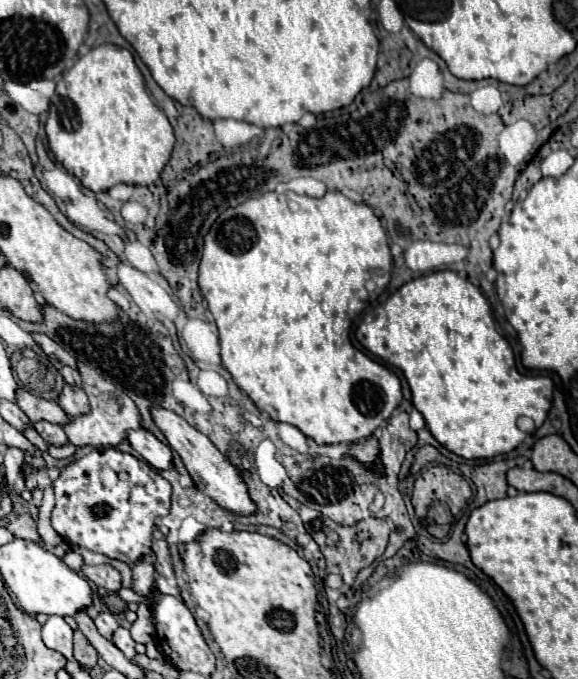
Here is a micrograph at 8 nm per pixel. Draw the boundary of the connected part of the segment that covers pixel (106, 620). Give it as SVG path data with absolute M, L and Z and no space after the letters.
M110 611L98 613L96 619L94 619L94 623L96 623L96 627L98 627L98 633L104 635L106 639L110 639L112 631L116 631L116 627L118 627L118 623L116 623L116 619L114 619L114 615L112 615Z

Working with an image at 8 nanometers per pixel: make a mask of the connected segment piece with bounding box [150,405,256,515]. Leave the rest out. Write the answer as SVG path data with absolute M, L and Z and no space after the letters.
M152 405L150 415L156 423L156 427L164 433L168 445L172 451L176 451L180 455L180 459L184 461L184 467L188 469L194 485L204 491L208 497L212 497L218 505L222 505L228 511L234 511L238 515L250 515L256 511L256 505L248 499L246 493L246 485L242 483L240 473L228 463L228 459L212 445L212 441L202 435L200 431L196 431L192 425L188 425L180 415L176 415L170 409L164 409L160 405Z

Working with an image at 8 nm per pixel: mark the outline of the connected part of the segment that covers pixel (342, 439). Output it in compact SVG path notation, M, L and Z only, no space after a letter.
M288 191L284 195L278 193L264 193L260 199L248 199L246 203L226 209L216 223L210 227L208 235L204 237L204 251L202 261L198 269L198 285L202 291L202 297L208 303L208 311L214 317L214 323L220 333L220 353L222 353L222 367L232 375L234 383L242 393L246 393L254 405L268 413L268 417L276 423L290 423L298 427L306 437L314 439L318 445L332 445L332 443L356 443L374 433L376 427L380 427L392 411L402 401L402 387L400 379L386 369L384 365L372 361L362 351L354 349L350 343L350 325L352 319L370 303L370 293L366 289L366 281L374 281L378 291L382 291L390 281L390 269L392 269L392 255L386 241L386 229L382 227L380 219L374 215L374 211L368 205L356 205L352 199L344 197L338 191L328 191L324 197L314 199L306 195L298 195L294 191Z

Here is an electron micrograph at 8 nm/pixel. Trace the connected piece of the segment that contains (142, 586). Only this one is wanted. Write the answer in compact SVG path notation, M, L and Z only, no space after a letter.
M146 555L140 563L132 565L132 573L134 573L132 589L138 595L150 595L150 587L154 583L154 557Z

